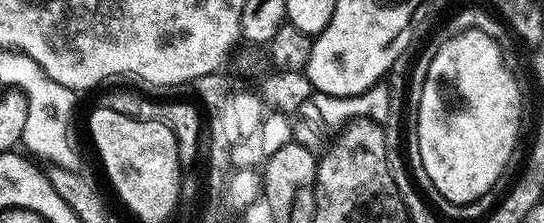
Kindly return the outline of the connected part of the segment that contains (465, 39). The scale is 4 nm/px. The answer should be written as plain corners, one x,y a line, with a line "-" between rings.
471,29
446,38
439,50
431,53
429,71
421,91
417,119
417,143
421,143
421,161
437,191
457,205
469,205
496,188
503,177
515,144
519,141
519,120
523,117
523,93
511,74
512,66
501,55
499,45
485,31

